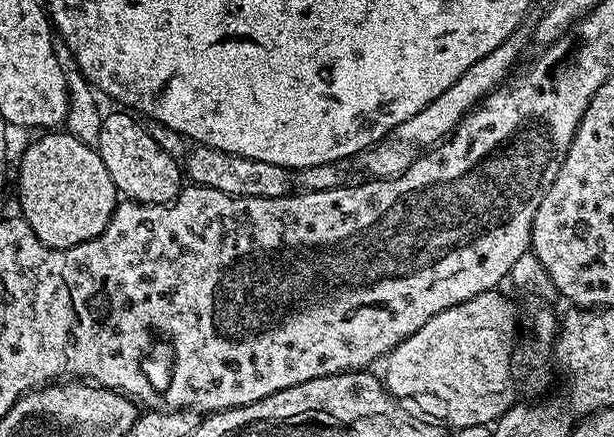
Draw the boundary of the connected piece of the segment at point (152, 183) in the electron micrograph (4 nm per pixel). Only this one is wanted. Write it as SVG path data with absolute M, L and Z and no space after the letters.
M116 111L120 112L108 112L103 117L95 149L102 162L106 162L110 178L114 178L117 193L129 200L136 200L139 204L171 204L182 187L181 165L173 156L166 154L166 150L162 150L158 142L154 142L154 138L150 138L143 123L131 111Z

